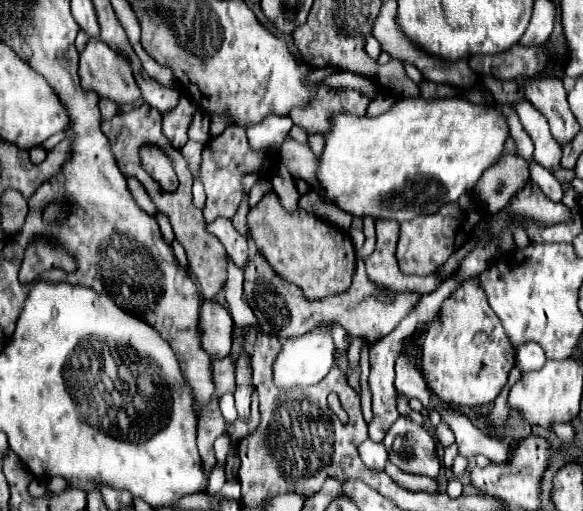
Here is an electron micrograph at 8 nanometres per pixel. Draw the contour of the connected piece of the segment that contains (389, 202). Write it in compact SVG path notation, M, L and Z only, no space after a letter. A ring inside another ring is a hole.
M401 97L379 117L357 117L351 113L333 115L331 129L323 137L325 147L317 157L317 187L321 201L359 219L373 217L375 221L395 219L403 223L421 213L437 213L441 205L455 203L463 193L471 193L483 171L501 159L509 129L497 109L473 105L461 97L433 101L425 101L423 97Z

